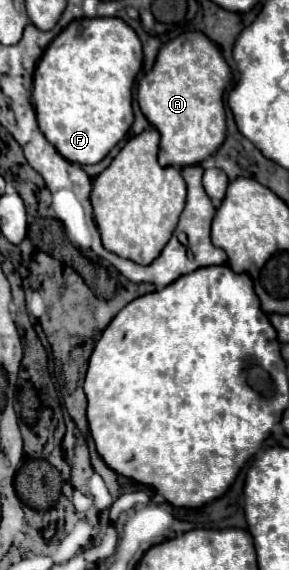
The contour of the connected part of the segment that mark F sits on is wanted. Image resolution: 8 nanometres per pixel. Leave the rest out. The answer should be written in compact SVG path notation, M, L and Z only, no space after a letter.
M79 18L73 20L45 50L33 84L33 104L39 130L55 144L57 152L75 164L97 164L129 132L133 124L131 90L141 68L143 52L135 30L121 18Z

